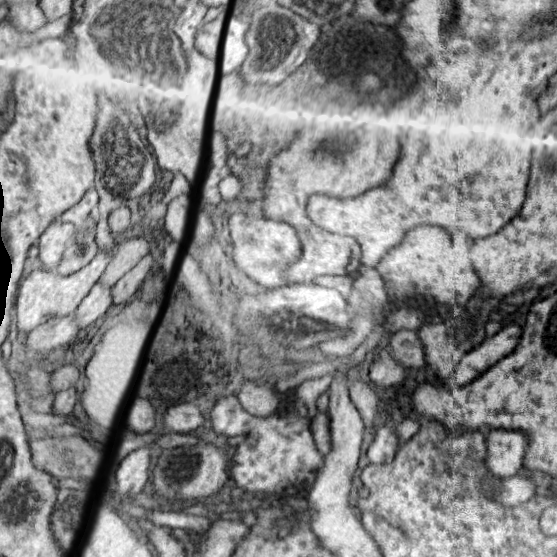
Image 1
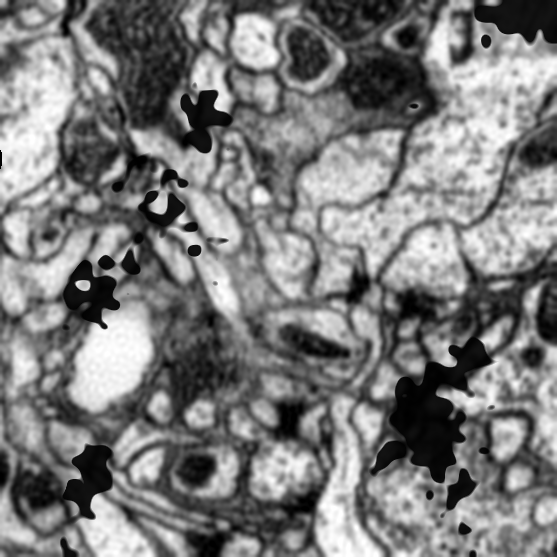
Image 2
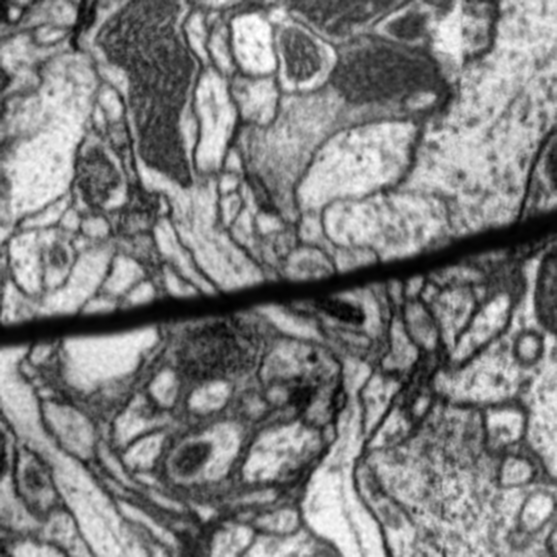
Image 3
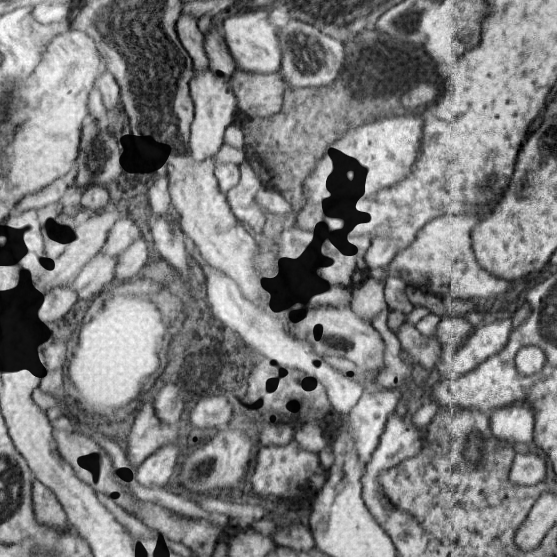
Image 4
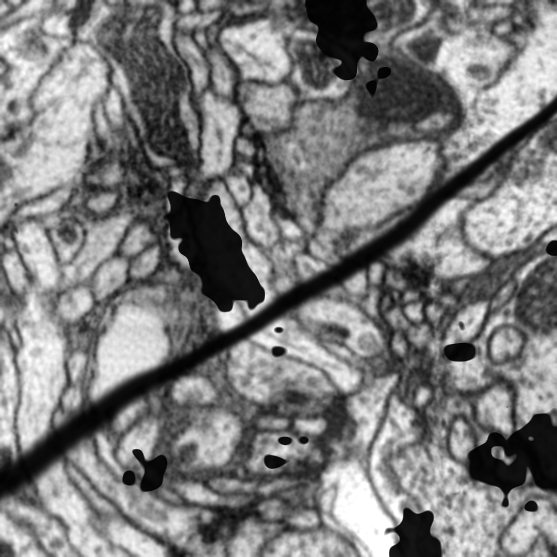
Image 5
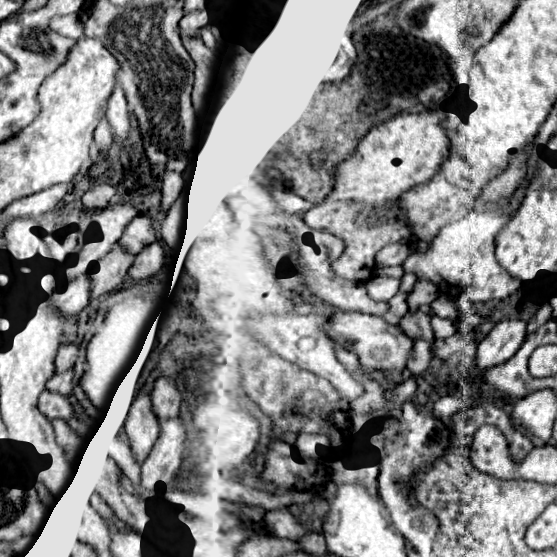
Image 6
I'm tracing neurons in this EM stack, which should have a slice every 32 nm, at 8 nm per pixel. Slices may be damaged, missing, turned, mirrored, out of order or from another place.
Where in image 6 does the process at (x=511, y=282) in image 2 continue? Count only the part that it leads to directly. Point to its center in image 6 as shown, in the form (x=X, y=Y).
(x=461, y=260)

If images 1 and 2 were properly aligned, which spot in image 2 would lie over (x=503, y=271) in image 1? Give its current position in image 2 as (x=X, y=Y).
(x=489, y=258)

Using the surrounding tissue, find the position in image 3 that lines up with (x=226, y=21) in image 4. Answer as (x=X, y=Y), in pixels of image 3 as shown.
(x=231, y=19)

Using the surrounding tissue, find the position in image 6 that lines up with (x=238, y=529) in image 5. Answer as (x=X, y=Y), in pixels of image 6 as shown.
(x=243, y=536)

